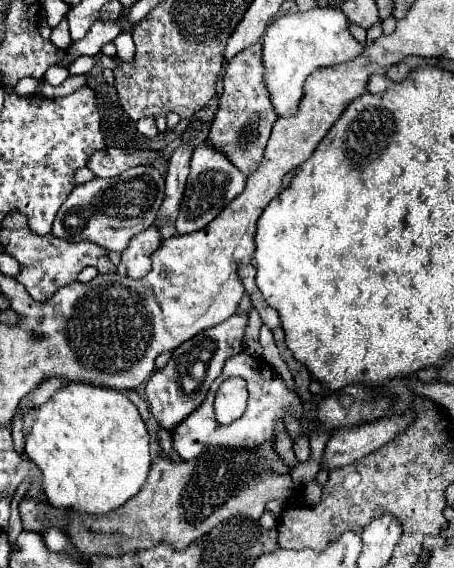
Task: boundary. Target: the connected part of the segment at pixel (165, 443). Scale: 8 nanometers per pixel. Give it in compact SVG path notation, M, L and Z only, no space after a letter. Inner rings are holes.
M158 430L156 432L158 436L158 442L160 442L160 448L164 450L164 454L168 454L172 458L172 462L180 462L180 456L176 454L176 450L172 448L172 440L170 440L170 434L166 430Z

